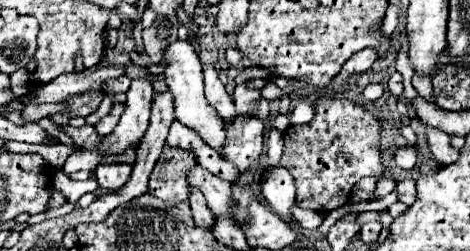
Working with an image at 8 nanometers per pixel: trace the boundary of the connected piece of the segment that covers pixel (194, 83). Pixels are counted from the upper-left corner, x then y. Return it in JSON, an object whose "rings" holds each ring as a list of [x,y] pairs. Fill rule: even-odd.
{"rings":[[[187,40],[171,42],[171,46],[167,46],[167,50],[163,50],[161,62],[153,64],[149,70],[151,72],[161,72],[165,76],[167,86],[175,94],[175,120],[179,120],[181,124],[193,128],[211,148],[221,150],[223,140],[225,140],[225,126],[223,126],[223,120],[217,114],[217,110],[205,100],[201,62],[199,62],[199,56],[195,54],[193,46]]]}

